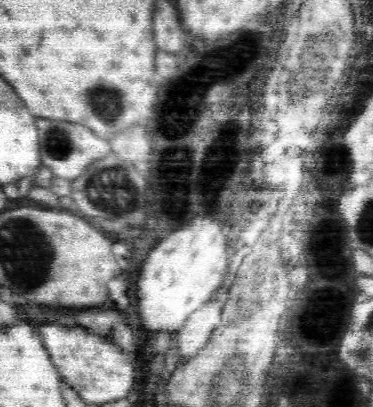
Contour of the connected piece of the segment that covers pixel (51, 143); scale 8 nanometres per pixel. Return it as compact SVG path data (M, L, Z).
M34 119L34 124L37 125L39 135L42 165L49 167L57 177L79 178L90 163L103 157L107 158L113 153L109 140L95 136L95 133L84 125L51 119Z

